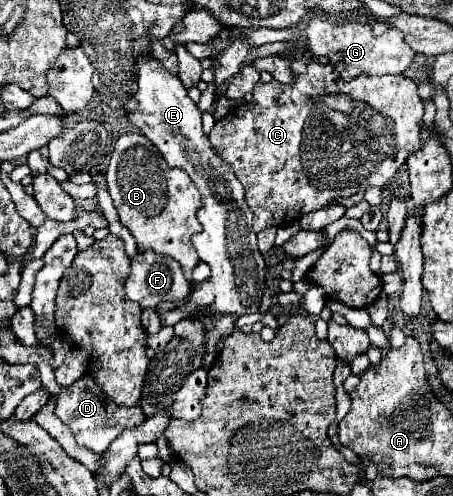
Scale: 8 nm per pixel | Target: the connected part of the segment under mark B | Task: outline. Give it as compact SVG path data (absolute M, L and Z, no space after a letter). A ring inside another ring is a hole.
M124 133L112 151L112 159L106 173L108 193L120 215L120 223L130 229L136 239L138 251L154 251L176 259L182 265L186 281L194 285L192 271L200 263L198 253L192 247L192 235L200 231L196 209L200 207L200 193L182 173L182 169L170 169L160 151L150 145L142 133Z

